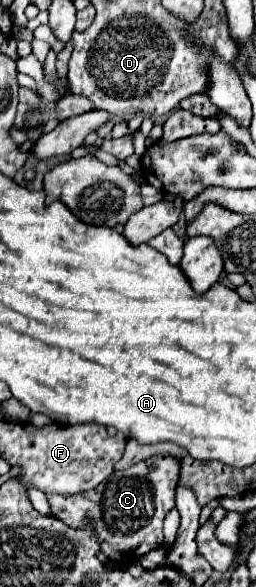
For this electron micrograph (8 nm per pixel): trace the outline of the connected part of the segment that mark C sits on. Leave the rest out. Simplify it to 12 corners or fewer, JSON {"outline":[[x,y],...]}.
{"outline":[[177,458],[115,470],[95,490],[47,494],[51,516],[95,518],[103,554],[131,562],[163,546]]}

